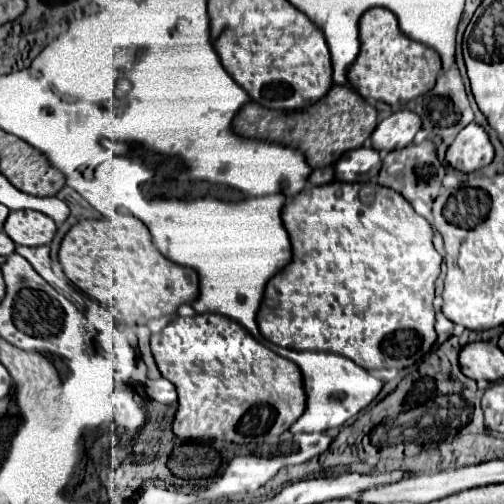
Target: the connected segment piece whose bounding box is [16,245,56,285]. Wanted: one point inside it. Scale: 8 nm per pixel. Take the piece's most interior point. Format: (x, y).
(39, 256)

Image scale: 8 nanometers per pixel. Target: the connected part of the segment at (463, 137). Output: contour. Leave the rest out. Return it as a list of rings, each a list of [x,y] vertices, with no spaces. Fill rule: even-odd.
[[[470,123],[458,133],[452,147],[448,147],[446,159],[452,167],[470,173],[492,163],[494,147],[488,133],[478,123]]]

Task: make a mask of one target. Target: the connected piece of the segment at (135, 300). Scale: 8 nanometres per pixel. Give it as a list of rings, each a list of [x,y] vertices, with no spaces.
[[[120,215],[120,217],[116,217],[116,219],[82,219],[82,221],[78,221],[68,233],[66,233],[66,237],[62,239],[62,245],[60,245],[60,253],[58,253],[58,257],[60,257],[60,263],[62,263],[62,269],[64,269],[64,273],[66,273],[66,277],[78,287],[78,289],[82,289],[84,293],[88,293],[90,297],[94,297],[94,299],[98,299],[102,305],[104,303],[108,303],[108,307],[116,307],[116,315],[112,315],[118,323],[124,323],[124,325],[146,325],[150,319],[158,319],[158,317],[164,317],[164,315],[174,315],[176,311],[178,311],[178,307],[180,305],[184,305],[184,303],[192,303],[192,301],[196,301],[198,299],[198,295],[200,295],[200,287],[198,287],[198,273],[194,271],[194,269],[184,269],[182,265],[176,265],[176,263],[172,263],[170,259],[166,259],[156,247],[154,247],[154,243],[152,243],[152,235],[150,235],[150,231],[148,231],[148,227],[140,221],[140,219],[136,219],[134,215]]]

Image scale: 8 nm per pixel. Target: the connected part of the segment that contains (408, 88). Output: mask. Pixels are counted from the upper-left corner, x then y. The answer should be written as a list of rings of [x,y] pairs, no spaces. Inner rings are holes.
[[[372,7],[362,15],[360,53],[348,69],[348,81],[364,99],[384,101],[394,109],[402,107],[408,101],[432,91],[440,69],[440,55],[434,49],[406,37],[390,9]]]

